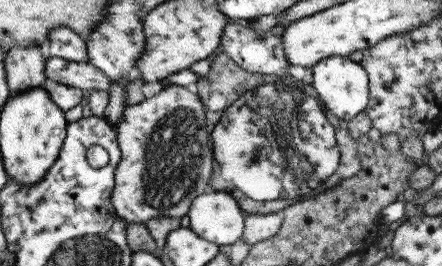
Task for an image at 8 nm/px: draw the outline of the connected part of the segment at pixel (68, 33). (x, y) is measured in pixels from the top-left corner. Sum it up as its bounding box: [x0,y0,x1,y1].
[41,25,88,63]

